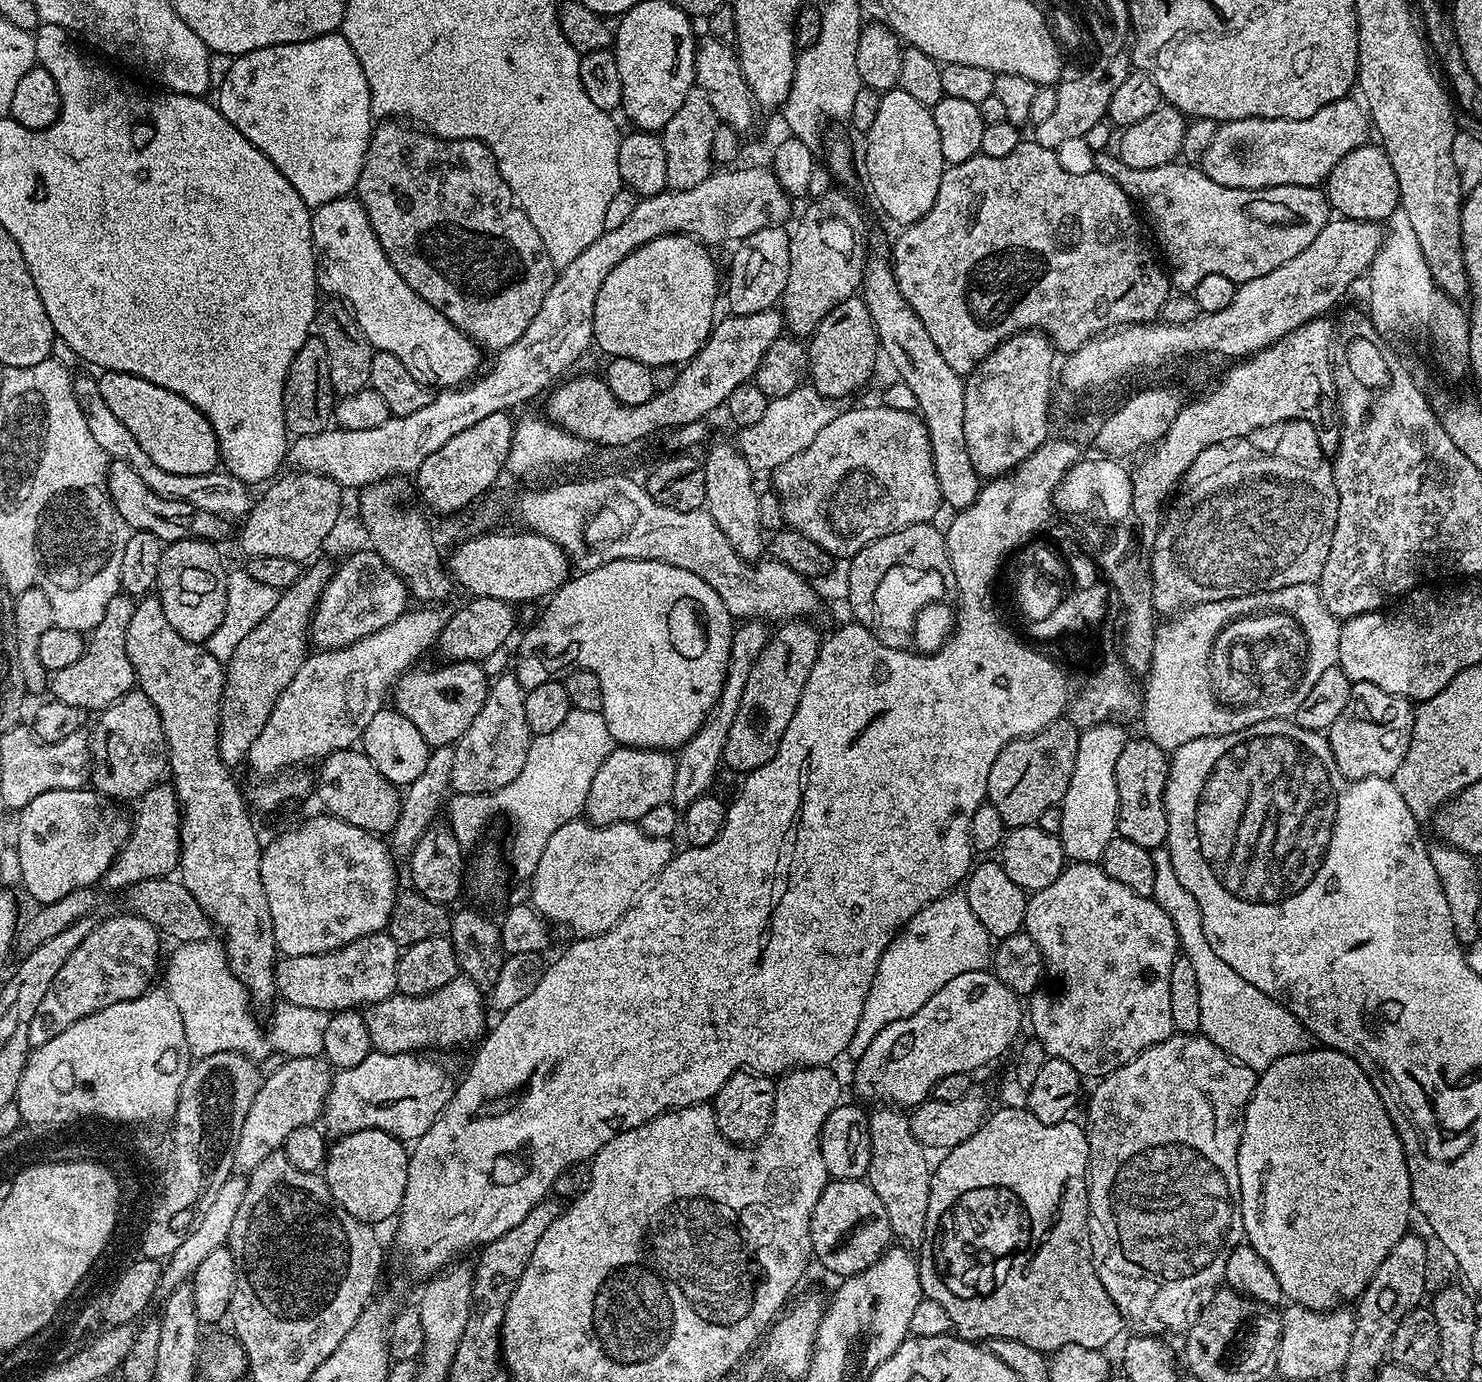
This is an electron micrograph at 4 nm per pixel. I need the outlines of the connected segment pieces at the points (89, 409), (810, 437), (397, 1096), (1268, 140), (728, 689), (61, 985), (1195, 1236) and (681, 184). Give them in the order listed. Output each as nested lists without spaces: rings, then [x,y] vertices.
[[[77,383],[75,389],[77,397],[82,401],[86,426],[90,426],[90,435],[94,438],[94,442],[98,442],[98,446],[102,446],[102,450],[112,460],[126,462],[126,466],[130,466],[134,474],[138,474],[138,478],[142,478],[142,482],[146,482],[146,486],[154,490],[154,494],[166,500],[181,500],[191,504],[193,509],[225,518],[233,518],[232,516],[244,518],[251,512],[254,496],[248,493],[251,491],[244,481],[237,479],[227,470],[206,474],[170,474],[162,470],[162,466],[158,466],[158,462],[154,462],[154,458],[150,458],[150,454],[146,454],[146,450],[138,446],[138,438],[134,438],[134,434],[130,434],[130,430],[122,426],[122,421],[115,414],[110,414],[110,406],[106,406],[102,398],[99,383]]]
[[[801,386],[782,398],[769,400],[766,414],[762,414],[762,419],[754,422],[754,426],[739,429],[740,437],[734,444],[753,470],[771,473],[790,458],[804,452],[806,446],[810,446],[810,442],[814,442],[814,438],[818,438],[818,434],[826,430],[837,415],[838,408],[833,401],[820,396],[811,386]]]
[[[374,1050],[365,1060],[358,1062],[358,1066],[339,1069],[333,1075],[332,1083],[329,1084],[322,1101],[322,1124],[327,1135],[339,1138],[354,1134],[358,1130],[377,1128],[401,1142],[415,1142],[422,1134],[426,1134],[426,1130],[430,1130],[430,1126],[450,1102],[454,1091],[454,1080],[444,1073],[443,1066],[427,1060],[426,1057],[424,1054],[410,1052],[390,1054]]]
[[[1352,98],[1335,100],[1334,103],[1326,105],[1322,110],[1318,110],[1318,114],[1314,114],[1310,118],[1302,118],[1301,120],[1259,120],[1258,118],[1248,118],[1246,120],[1229,120],[1221,123],[1219,127],[1217,127],[1214,138],[1210,142],[1210,146],[1204,151],[1202,157],[1202,171],[1205,176],[1210,177],[1216,183],[1220,183],[1222,187],[1268,188],[1286,186],[1287,184],[1302,187],[1319,185],[1321,182],[1327,181],[1328,175],[1332,173],[1332,167],[1334,167],[1339,160],[1343,160],[1346,154],[1350,154],[1354,149],[1361,148],[1362,145],[1369,143],[1370,117],[1367,111],[1365,111],[1359,103],[1357,104],[1358,105],[1352,101]]]
[[[756,618],[735,629],[732,634],[732,649],[728,660],[728,669],[724,675],[724,685],[720,691],[720,696],[716,699],[716,705],[708,712],[704,720],[704,725],[691,736],[679,749],[676,756],[676,773],[674,774],[674,790],[672,791],[671,803],[677,809],[687,810],[700,796],[709,795],[712,783],[716,780],[716,771],[722,768],[722,757],[728,747],[728,735],[730,726],[734,726],[734,714],[742,706],[742,690],[746,690],[746,678],[750,678],[750,666],[758,658],[758,654],[766,646],[770,632],[760,625],[761,621]]]
[[[127,915],[101,919],[90,934],[82,938],[66,962],[62,962],[58,974],[54,974],[50,990],[46,990],[46,998],[42,998],[38,1010],[34,1010],[28,1035],[29,1049],[40,1048],[50,1042],[50,1038],[58,1038],[62,1030],[74,1026],[74,1022],[90,1014],[101,1012],[118,1002],[130,1002],[153,987],[152,979],[162,968],[161,933],[141,916]]]
[[[1173,1034],[1167,1036],[1162,1042],[1158,1042],[1154,1046],[1150,1046],[1146,1050],[1142,1050],[1130,1062],[1126,1062],[1118,1070],[1114,1070],[1108,1076],[1103,1077],[1099,1081],[1100,1084],[1092,1092],[1092,1098],[1088,1102],[1088,1124],[1086,1123],[1086,1131],[1088,1133],[1088,1211],[1091,1219],[1098,1227],[1104,1231],[1104,1236],[1108,1239],[1108,1245],[1104,1248],[1104,1253],[1099,1253],[1096,1260],[1096,1273],[1102,1282],[1102,1286],[1106,1290],[1106,1294],[1114,1302],[1114,1306],[1120,1311],[1123,1323],[1128,1324],[1136,1334],[1162,1334],[1160,1332],[1176,1332],[1187,1329],[1192,1321],[1196,1319],[1200,1310],[1207,1304],[1213,1292],[1216,1291],[1218,1285],[1224,1279],[1224,1271],[1226,1270],[1227,1259],[1230,1258],[1231,1252],[1242,1244],[1245,1239],[1244,1219],[1242,1218],[1242,1210],[1240,1209],[1240,1179],[1238,1178],[1238,1150],[1240,1149],[1240,1135],[1244,1129],[1244,1111],[1248,1105],[1248,1099],[1252,1097],[1252,1091],[1256,1088],[1257,1073],[1249,1068],[1247,1064],[1240,1063],[1239,1060],[1233,1060],[1232,1057],[1226,1055],[1218,1046],[1214,1046],[1214,1042],[1210,1042],[1203,1034],[1181,1035]]]
[[[692,87],[686,94],[686,102],[678,106],[674,118],[670,118],[670,122],[666,122],[662,130],[666,150],[666,178],[671,191],[690,190],[712,175],[714,134],[720,126],[720,117],[716,115],[714,106],[710,106],[710,98],[706,98],[706,94],[702,94],[700,88]]]

